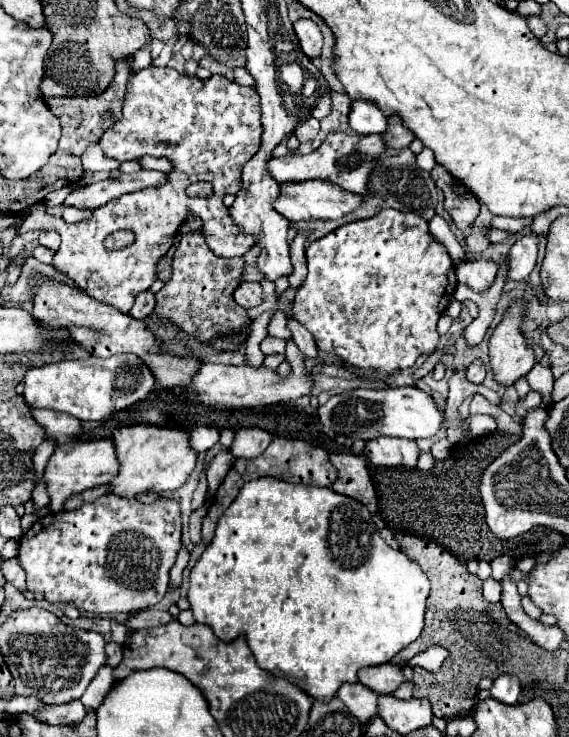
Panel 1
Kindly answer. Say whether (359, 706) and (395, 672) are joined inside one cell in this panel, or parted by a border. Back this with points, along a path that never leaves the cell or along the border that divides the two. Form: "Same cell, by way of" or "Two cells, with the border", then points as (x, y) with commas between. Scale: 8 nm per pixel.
Two cells, with the border (358, 681), (364, 684), (365, 687), (371, 688), (374, 692), (377, 692), (379, 695)

